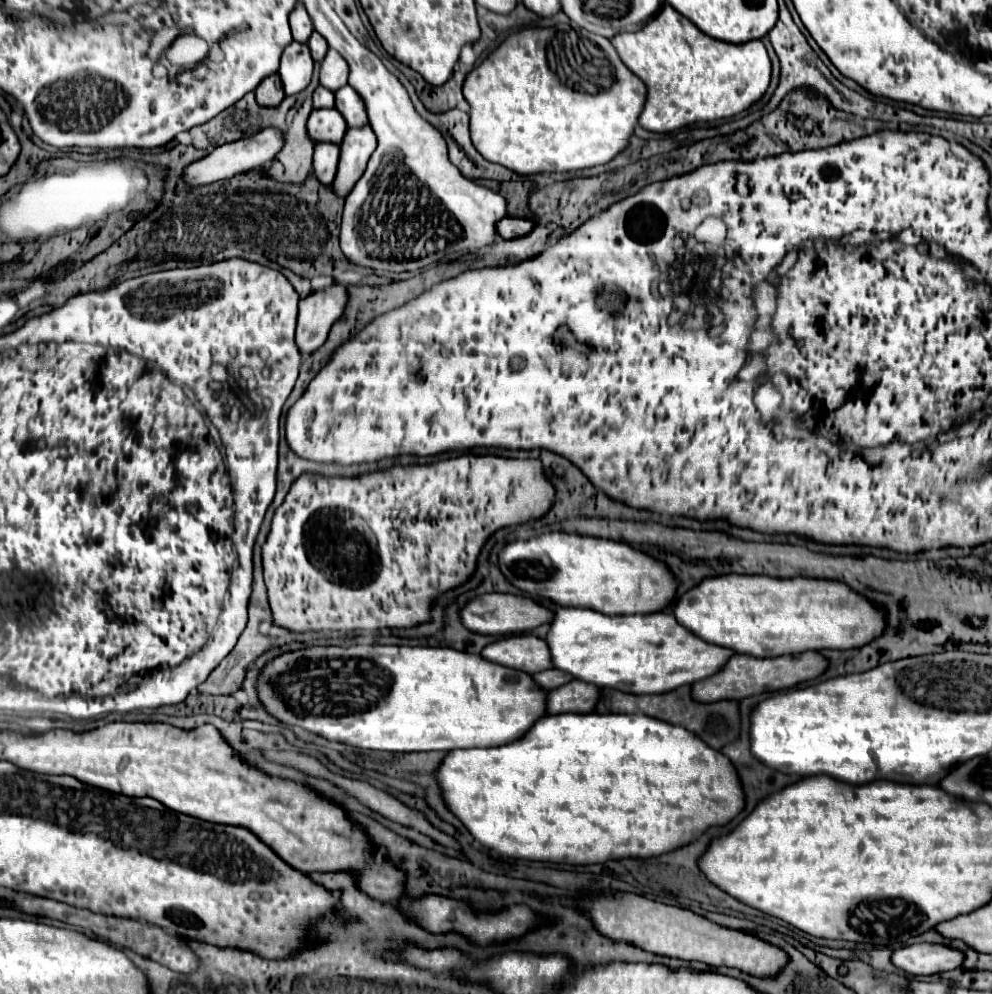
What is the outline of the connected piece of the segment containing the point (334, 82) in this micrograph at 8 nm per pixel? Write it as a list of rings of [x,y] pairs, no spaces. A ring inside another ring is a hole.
[[[329,49],[327,57],[321,63],[321,75],[319,75],[321,85],[327,87],[329,91],[337,91],[343,85],[347,85],[347,77],[349,77],[347,61],[335,49]]]

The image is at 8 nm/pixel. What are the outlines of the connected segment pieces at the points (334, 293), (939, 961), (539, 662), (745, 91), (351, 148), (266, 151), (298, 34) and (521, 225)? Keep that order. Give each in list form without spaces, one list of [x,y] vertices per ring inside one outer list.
[[[331,283],[299,301],[297,345],[301,353],[313,353],[323,345],[331,325],[343,315],[345,305],[347,289],[341,283]]]
[[[915,943],[895,951],[891,961],[911,975],[935,975],[963,967],[965,955],[939,943]]]
[[[513,635],[507,639],[495,641],[487,645],[481,655],[499,665],[507,665],[527,673],[539,673],[543,669],[553,667],[547,641],[535,635]]]
[[[663,3],[659,13],[643,29],[635,33],[619,33],[611,39],[611,43],[625,67],[633,71],[647,87],[647,101],[639,115],[639,125],[653,133],[671,133],[691,123],[711,123],[735,117],[761,99],[771,81],[771,61],[761,41],[747,41],[739,45],[717,41],[699,31],[669,3]]]
[[[371,127],[363,129],[347,129],[345,139],[341,143],[341,157],[339,157],[339,169],[337,177],[333,181],[333,193],[337,197],[347,197],[353,189],[353,185],[363,175],[363,169],[367,167],[367,161],[371,153],[375,151],[375,133]]]
[[[263,129],[263,131],[259,131],[253,137],[239,139],[235,143],[225,143],[225,145],[219,145],[219,147],[209,149],[205,157],[189,163],[183,169],[181,179],[187,185],[191,185],[191,187],[193,185],[211,185],[215,181],[223,181],[223,179],[229,179],[229,177],[235,177],[235,175],[241,175],[241,173],[259,169],[261,165],[269,163],[271,157],[275,157],[275,153],[279,151],[279,147],[283,147],[283,135],[277,129]]]
[[[299,1],[295,11],[289,17],[291,23],[291,31],[293,31],[293,39],[299,43],[307,43],[307,39],[313,33],[313,25],[311,25],[311,17],[307,17],[307,11],[303,9],[303,3]]]
[[[503,217],[501,221],[495,223],[495,231],[499,233],[499,237],[503,239],[513,239],[513,237],[521,237],[523,233],[531,231],[533,221],[531,219],[517,219],[517,217]]]

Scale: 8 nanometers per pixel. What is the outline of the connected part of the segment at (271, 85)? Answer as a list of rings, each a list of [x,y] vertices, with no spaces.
[[[273,73],[271,77],[263,79],[261,85],[255,89],[255,95],[257,95],[257,103],[261,107],[277,107],[285,99],[281,77],[277,73]]]

